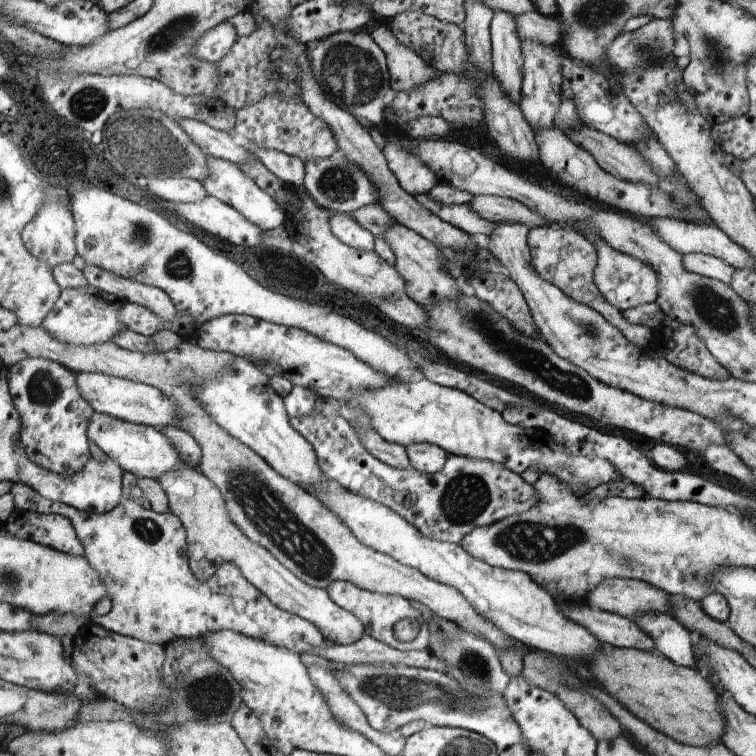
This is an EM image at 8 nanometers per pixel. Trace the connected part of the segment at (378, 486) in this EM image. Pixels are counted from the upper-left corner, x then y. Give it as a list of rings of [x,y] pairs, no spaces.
[[[318,397],[314,410],[308,416],[291,417],[291,424],[311,441],[328,479],[335,480],[352,494],[360,494],[399,512],[426,538],[461,544],[463,537],[475,527],[489,526],[512,514],[526,512],[540,500],[536,489],[519,474],[508,470],[504,464],[488,460],[452,454],[443,470],[436,474],[394,468],[364,448],[354,427],[338,414],[342,403],[336,398]]]

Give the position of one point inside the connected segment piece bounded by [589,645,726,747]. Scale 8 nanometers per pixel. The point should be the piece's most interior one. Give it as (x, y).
(679, 701)

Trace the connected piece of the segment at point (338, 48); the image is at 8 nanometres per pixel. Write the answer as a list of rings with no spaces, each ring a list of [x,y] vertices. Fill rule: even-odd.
[[[346,30],[332,33],[330,37],[312,42],[307,51],[310,68],[324,96],[336,106],[351,112],[354,118],[366,118],[373,128],[384,130],[384,110],[387,106],[384,97],[392,86],[386,55],[372,40],[370,31]]]

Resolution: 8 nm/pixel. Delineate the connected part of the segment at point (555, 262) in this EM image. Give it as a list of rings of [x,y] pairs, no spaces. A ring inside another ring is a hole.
[[[544,225],[528,231],[527,244],[530,251],[530,264],[532,264],[532,268],[542,280],[557,286],[572,300],[595,309],[596,312],[611,321],[613,325],[616,325],[616,328],[619,328],[620,332],[623,332],[624,336],[639,349],[642,349],[652,341],[651,328],[630,324],[624,318],[623,311],[610,304],[607,298],[603,296],[603,293],[600,292],[598,286],[596,286],[595,268],[596,263],[599,262],[599,254],[591,237],[587,237],[581,231],[574,229]]]

